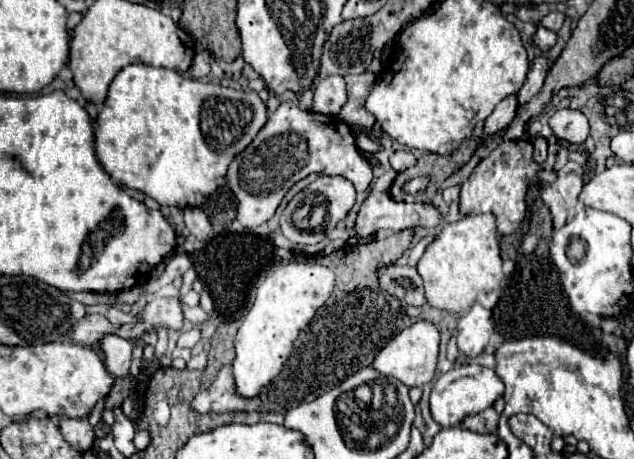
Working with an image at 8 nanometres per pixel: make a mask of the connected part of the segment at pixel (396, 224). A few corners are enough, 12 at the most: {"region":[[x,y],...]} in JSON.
{"region":[[394,171],[372,183],[356,217],[356,233],[434,229],[444,221],[432,203],[396,203]]}

